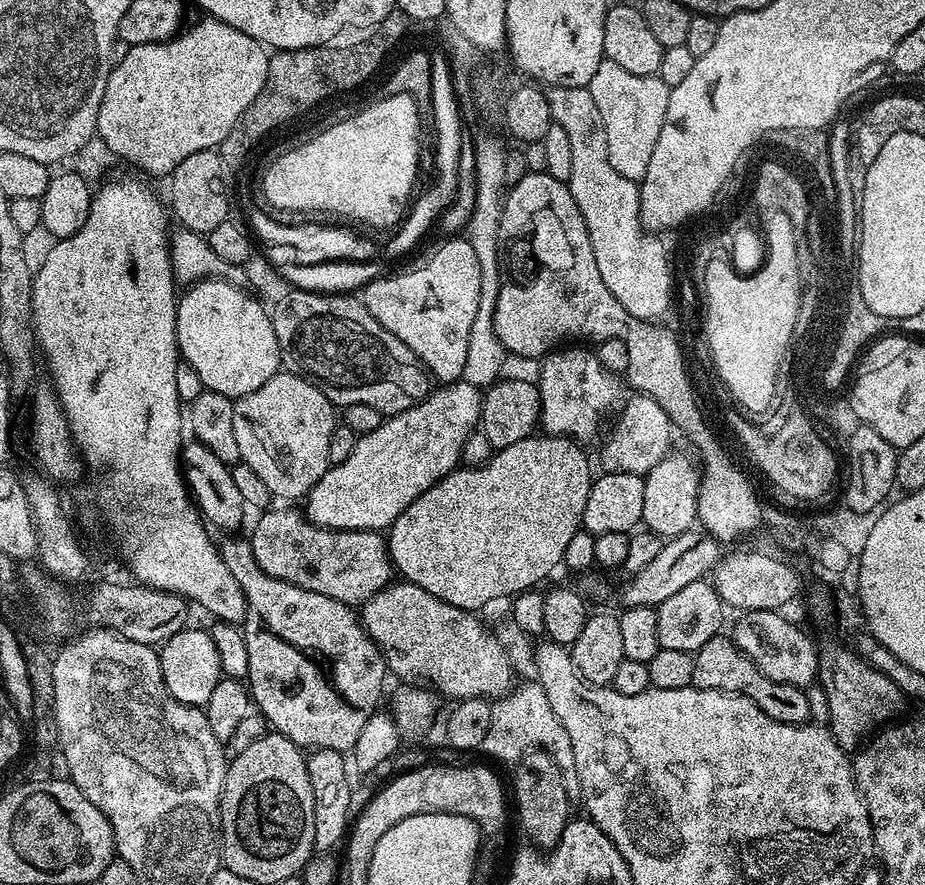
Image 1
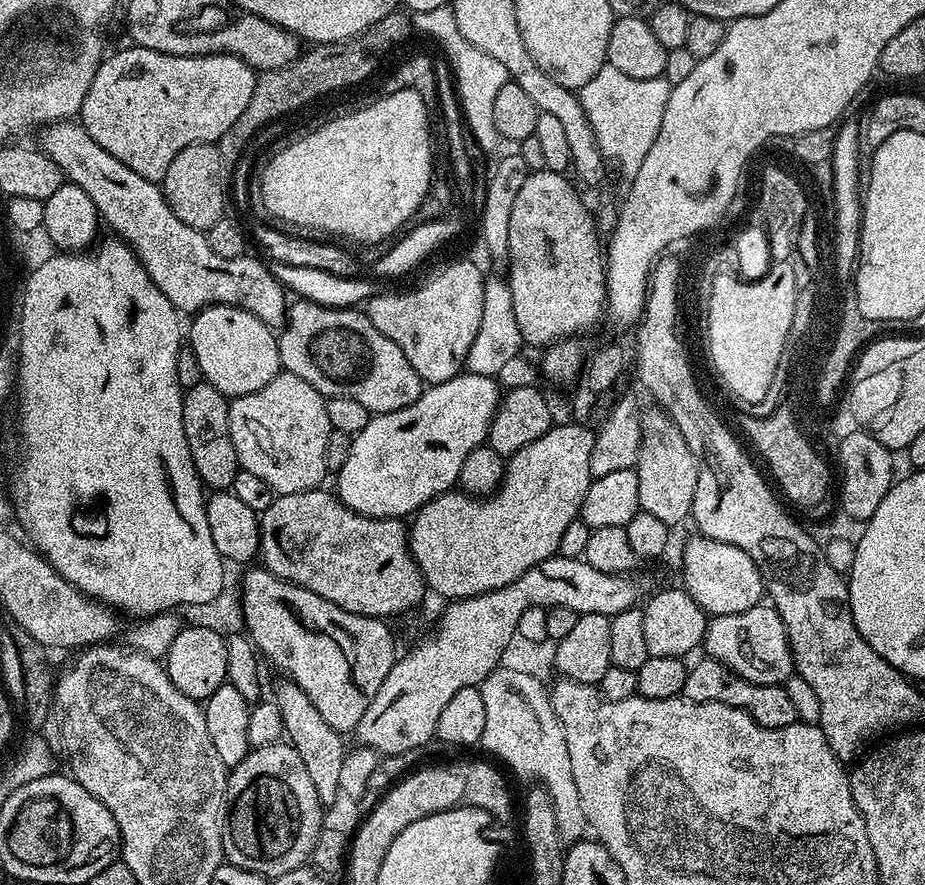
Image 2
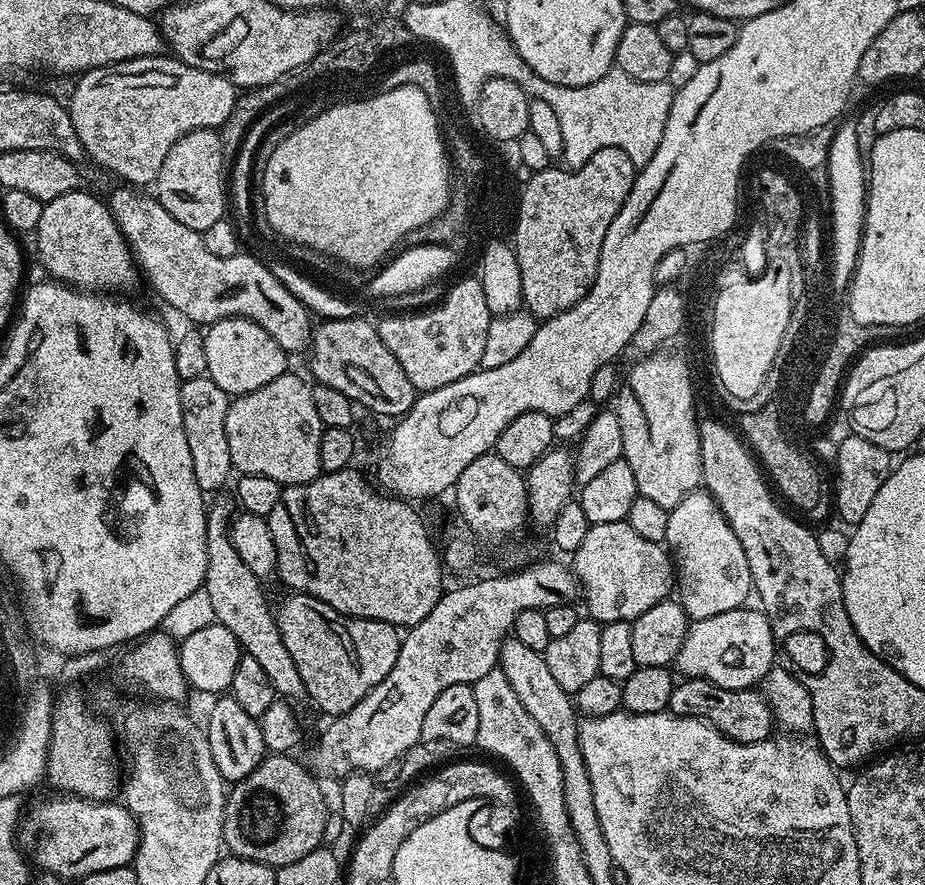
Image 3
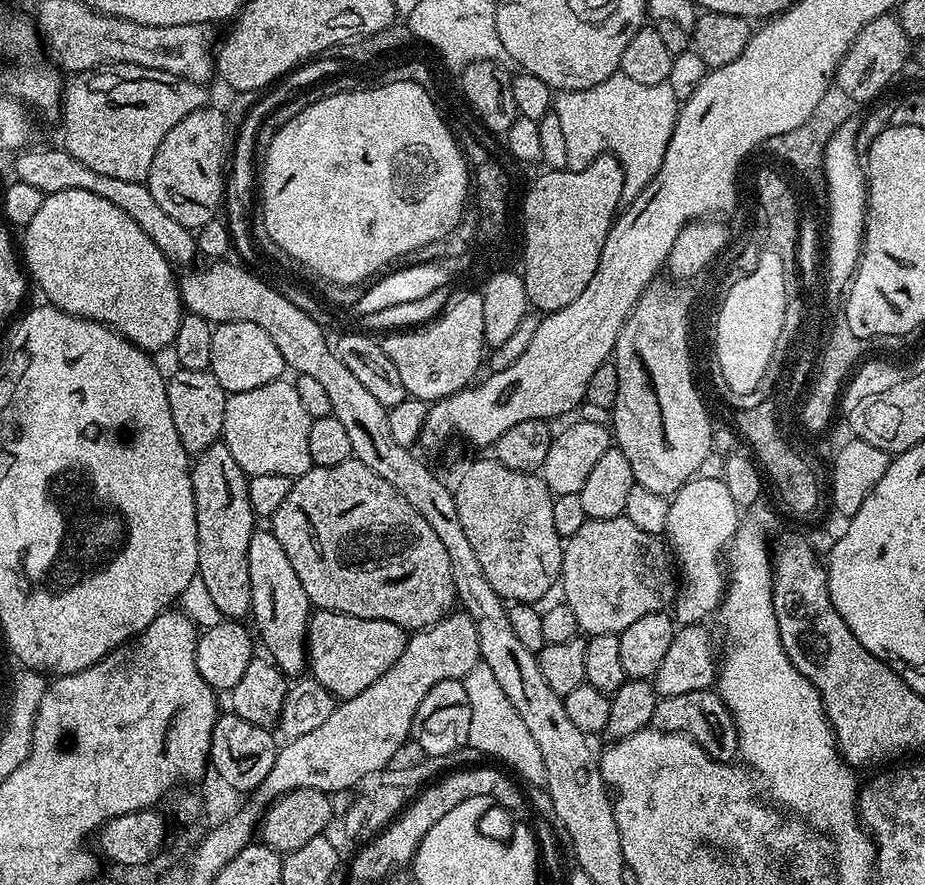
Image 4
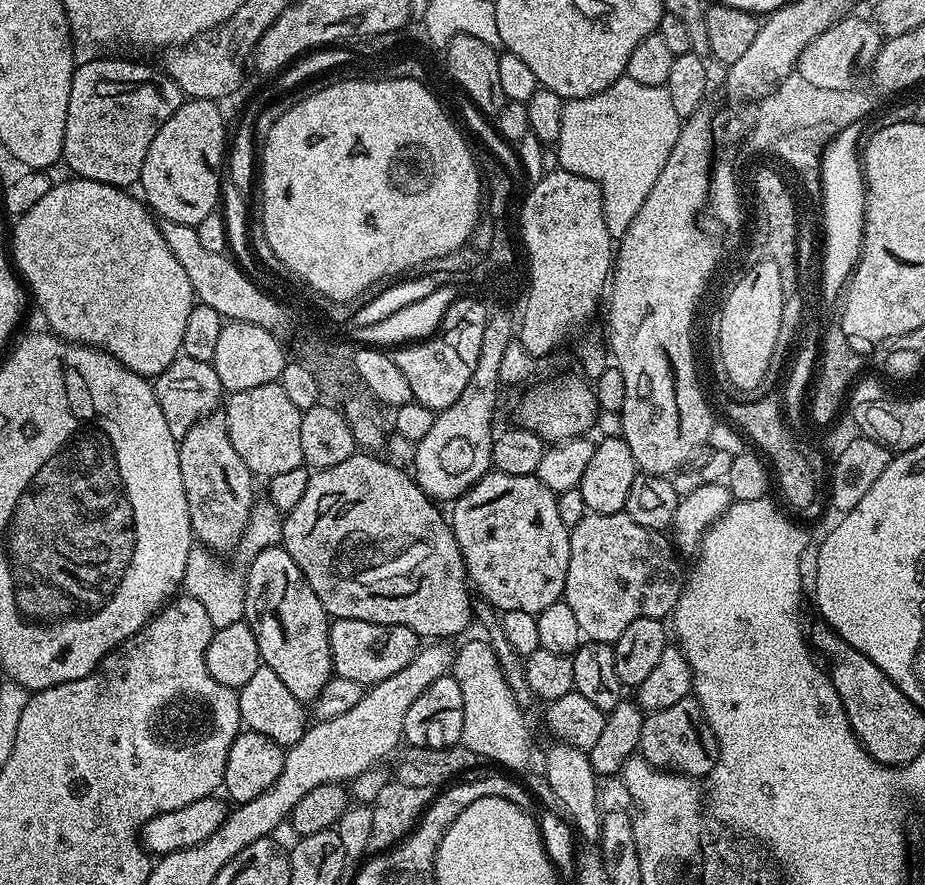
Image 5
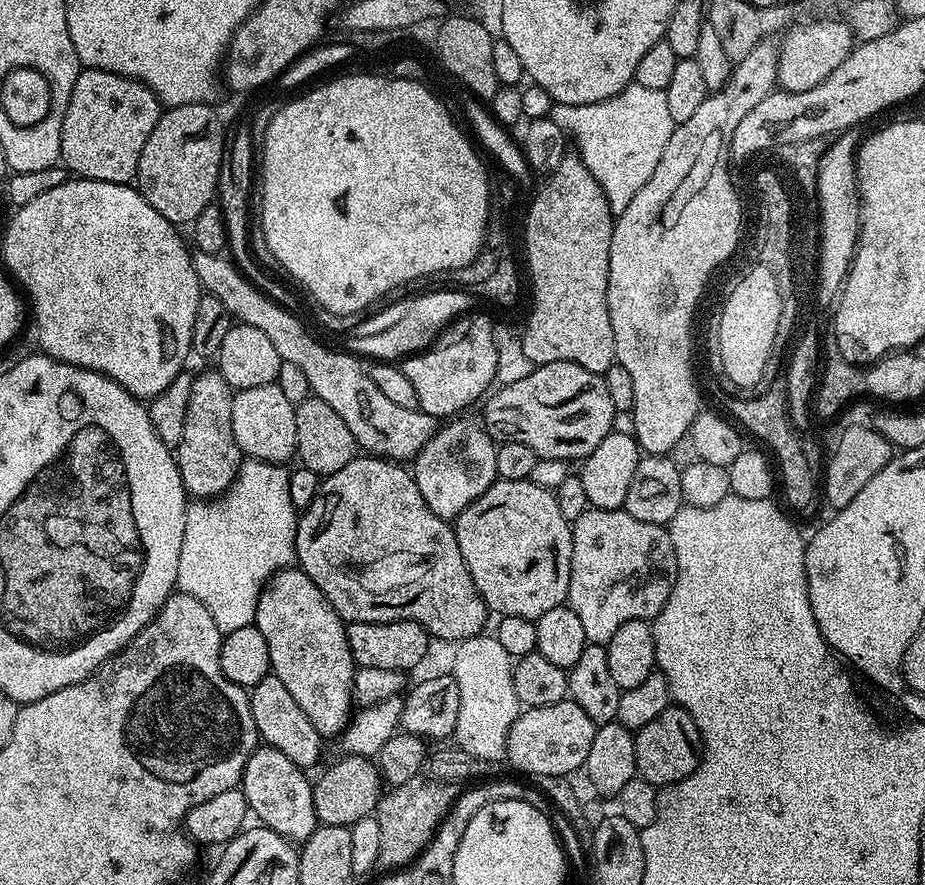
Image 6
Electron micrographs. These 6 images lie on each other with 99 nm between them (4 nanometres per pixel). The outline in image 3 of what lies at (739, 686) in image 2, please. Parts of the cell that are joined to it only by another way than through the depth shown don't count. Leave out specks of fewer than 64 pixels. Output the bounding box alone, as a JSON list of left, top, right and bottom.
[667,679,774,744]

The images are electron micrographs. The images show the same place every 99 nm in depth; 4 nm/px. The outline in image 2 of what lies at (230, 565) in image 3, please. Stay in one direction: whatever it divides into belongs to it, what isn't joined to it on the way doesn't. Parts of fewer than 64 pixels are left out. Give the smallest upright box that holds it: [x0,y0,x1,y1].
[274,679,346,806]

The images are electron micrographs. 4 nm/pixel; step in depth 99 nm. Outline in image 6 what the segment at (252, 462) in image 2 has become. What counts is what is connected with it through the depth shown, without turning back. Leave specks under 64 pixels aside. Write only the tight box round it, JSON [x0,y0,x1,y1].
[230,383,296,464]

